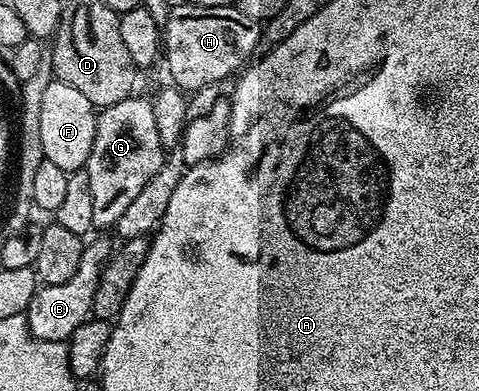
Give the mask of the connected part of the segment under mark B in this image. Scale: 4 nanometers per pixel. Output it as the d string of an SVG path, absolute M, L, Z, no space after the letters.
M100 235L97 241L89 240L85 244L81 262L78 263L78 270L75 271L73 278L68 279L64 284L52 284L37 288L34 298L30 301L28 312L25 314L32 336L40 341L67 342L72 333L86 320L89 320L94 291L98 291L100 271L114 252L113 242L108 242L104 237L107 236Z

